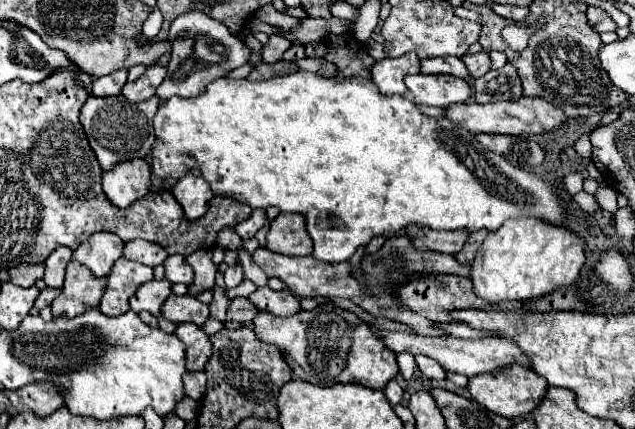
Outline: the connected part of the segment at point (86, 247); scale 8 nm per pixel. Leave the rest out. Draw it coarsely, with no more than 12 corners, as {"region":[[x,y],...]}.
{"region":[[95,232],[73,260],[103,278],[123,254],[117,234]]}

